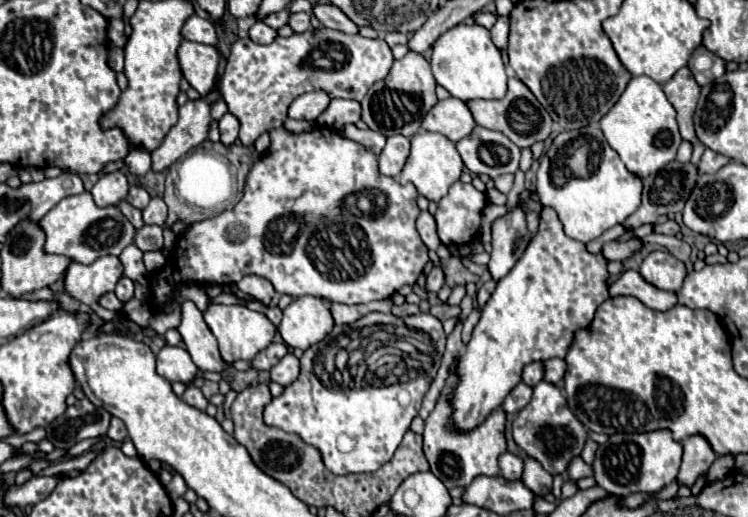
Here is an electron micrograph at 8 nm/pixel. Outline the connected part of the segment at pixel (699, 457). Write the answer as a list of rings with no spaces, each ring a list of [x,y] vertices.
[[[690,435],[682,441],[682,445],[684,445],[684,457],[682,457],[678,481],[680,485],[692,487],[698,475],[708,473],[712,461],[716,459],[716,453],[704,435]]]

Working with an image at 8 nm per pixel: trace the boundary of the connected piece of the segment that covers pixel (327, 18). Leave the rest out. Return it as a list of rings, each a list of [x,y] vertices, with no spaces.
[[[314,5],[312,7],[314,15],[318,17],[318,21],[328,27],[328,29],[336,29],[348,35],[356,35],[358,33],[358,25],[354,25],[338,7],[334,5]]]

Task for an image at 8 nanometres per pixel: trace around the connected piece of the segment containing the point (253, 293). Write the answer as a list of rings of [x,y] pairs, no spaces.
[[[248,275],[244,277],[242,281],[236,283],[236,287],[246,295],[246,297],[252,297],[254,301],[260,301],[262,305],[270,305],[272,299],[274,299],[274,287],[268,279],[264,277],[258,277],[258,275]]]

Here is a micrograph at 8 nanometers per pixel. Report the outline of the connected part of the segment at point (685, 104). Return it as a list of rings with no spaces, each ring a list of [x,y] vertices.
[[[682,67],[668,83],[662,85],[662,91],[678,113],[678,127],[680,127],[682,139],[694,143],[694,153],[690,161],[696,165],[700,161],[700,153],[704,153],[704,147],[696,141],[694,125],[692,125],[692,115],[694,115],[696,101],[700,95],[700,85],[694,81],[690,69]]]

